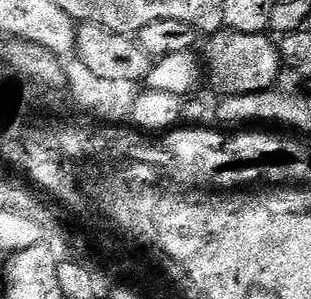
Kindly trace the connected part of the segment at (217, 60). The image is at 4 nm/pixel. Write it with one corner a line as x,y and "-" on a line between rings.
220,29
208,35
203,54
203,70
207,82
218,90
218,95
247,96
255,92
274,89
281,77
281,51
278,43
268,33
252,34

